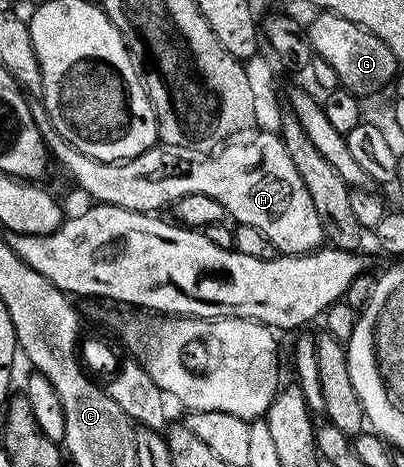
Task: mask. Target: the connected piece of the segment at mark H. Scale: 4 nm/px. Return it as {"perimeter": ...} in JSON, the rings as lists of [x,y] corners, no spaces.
{"perimeter":[[[40,95],[27,96],[27,105],[33,122],[37,124],[44,144],[48,148],[50,157],[55,159],[67,170],[74,182],[89,196],[91,200],[100,204],[121,206],[123,209],[137,210],[138,212],[154,213],[161,207],[174,205],[176,201],[189,194],[206,194],[221,203],[224,213],[238,225],[251,226],[259,231],[274,244],[280,255],[300,256],[314,252],[322,247],[325,237],[317,210],[309,190],[297,172],[293,160],[289,158],[288,150],[278,133],[263,131],[258,128],[238,129],[229,136],[226,142],[216,151],[215,156],[201,158],[188,162],[182,149],[173,149],[166,146],[156,146],[142,152],[137,158],[126,161],[104,161],[86,155],[77,150],[53,126],[47,107],[43,104]]]}

